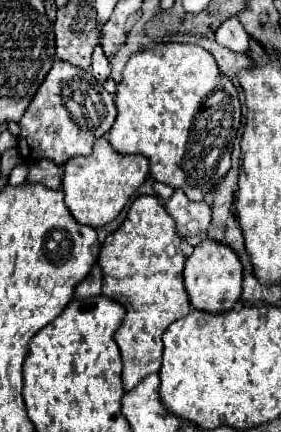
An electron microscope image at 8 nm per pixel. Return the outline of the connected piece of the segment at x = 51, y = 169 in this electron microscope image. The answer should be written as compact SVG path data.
M40 159L28 167L30 183L44 183L50 189L60 189L62 185L62 167L50 163L50 159Z

